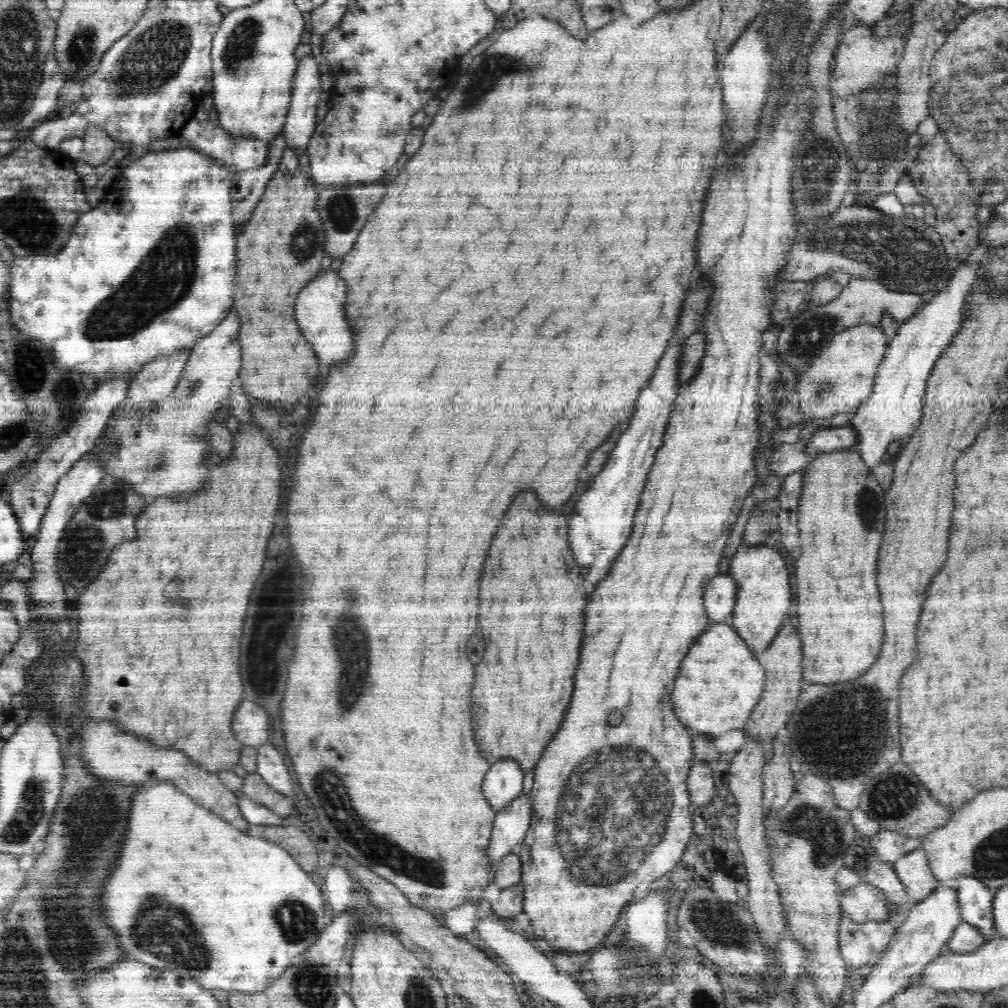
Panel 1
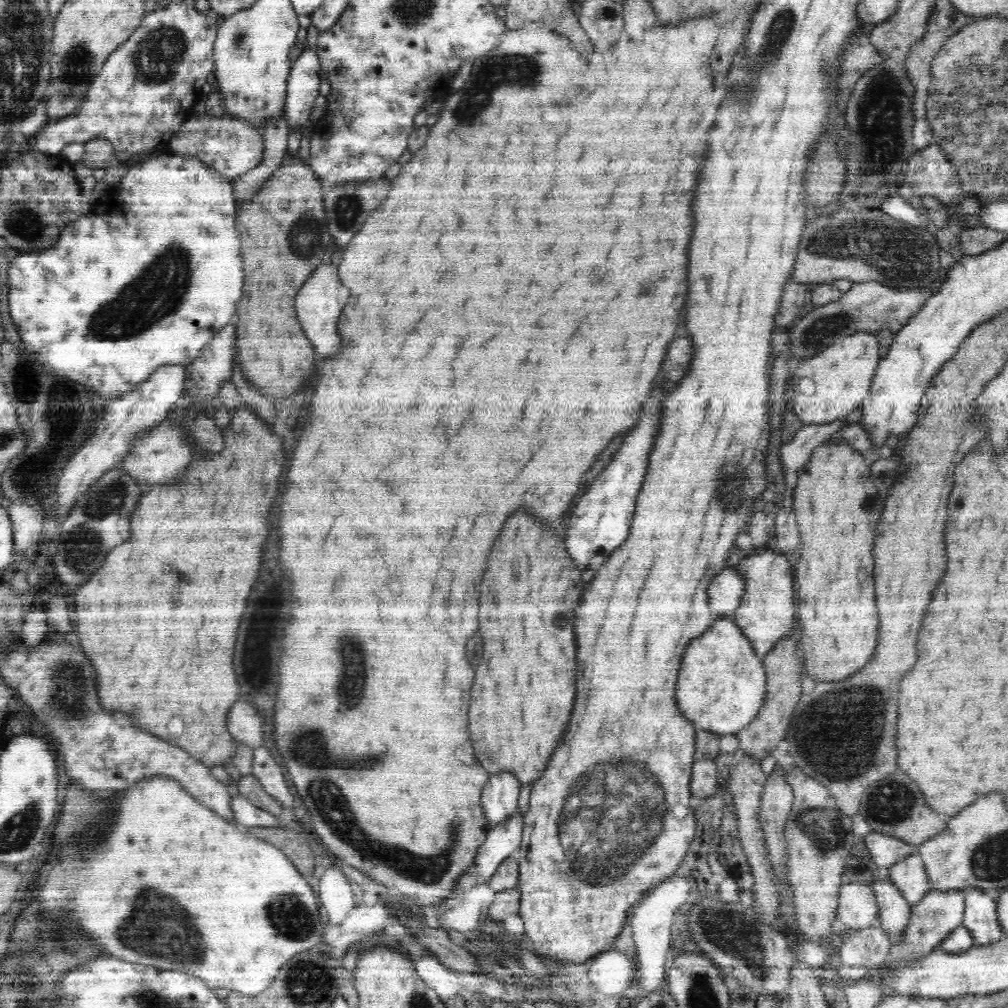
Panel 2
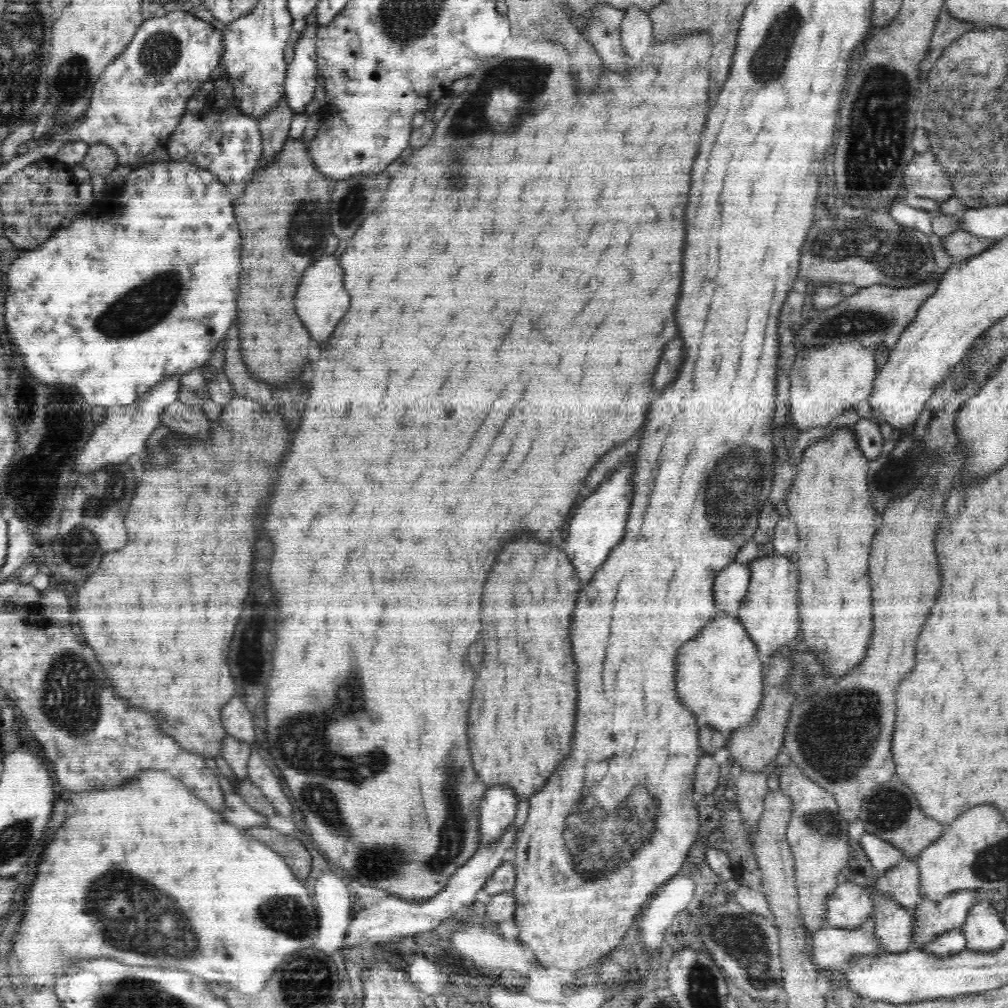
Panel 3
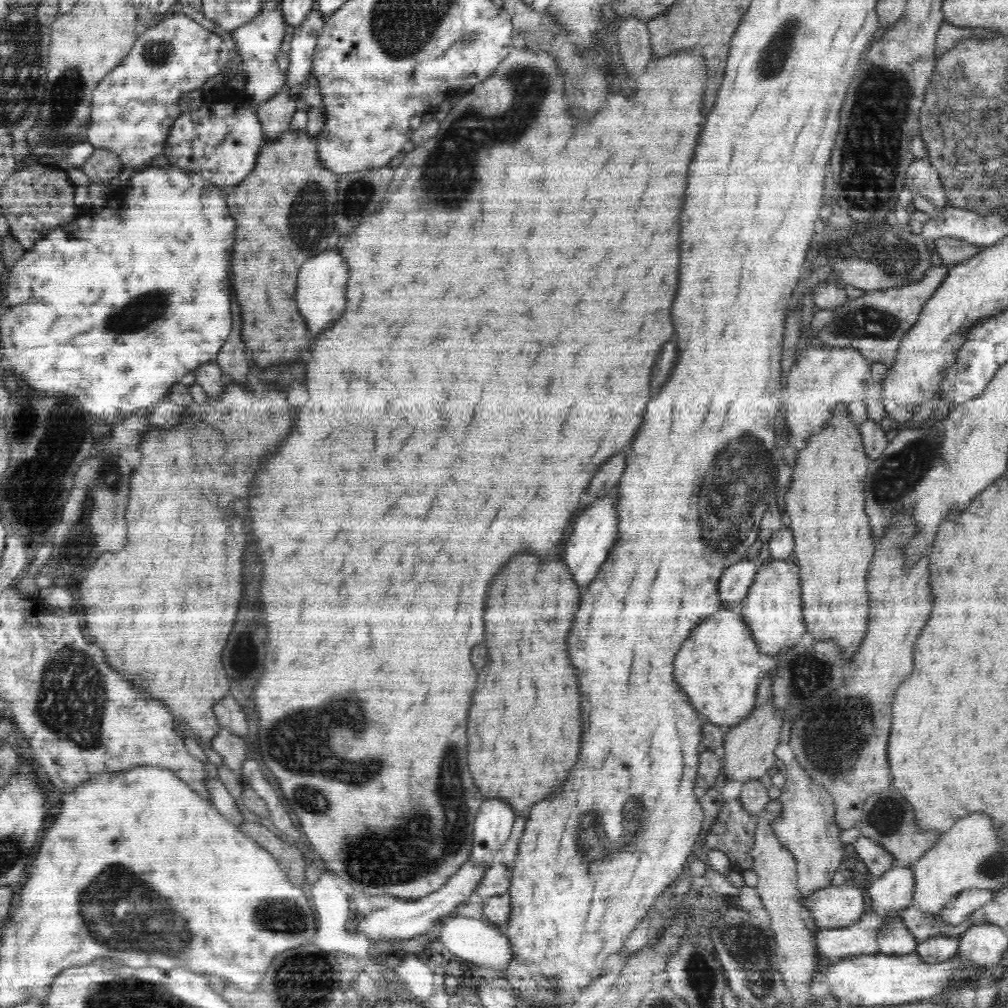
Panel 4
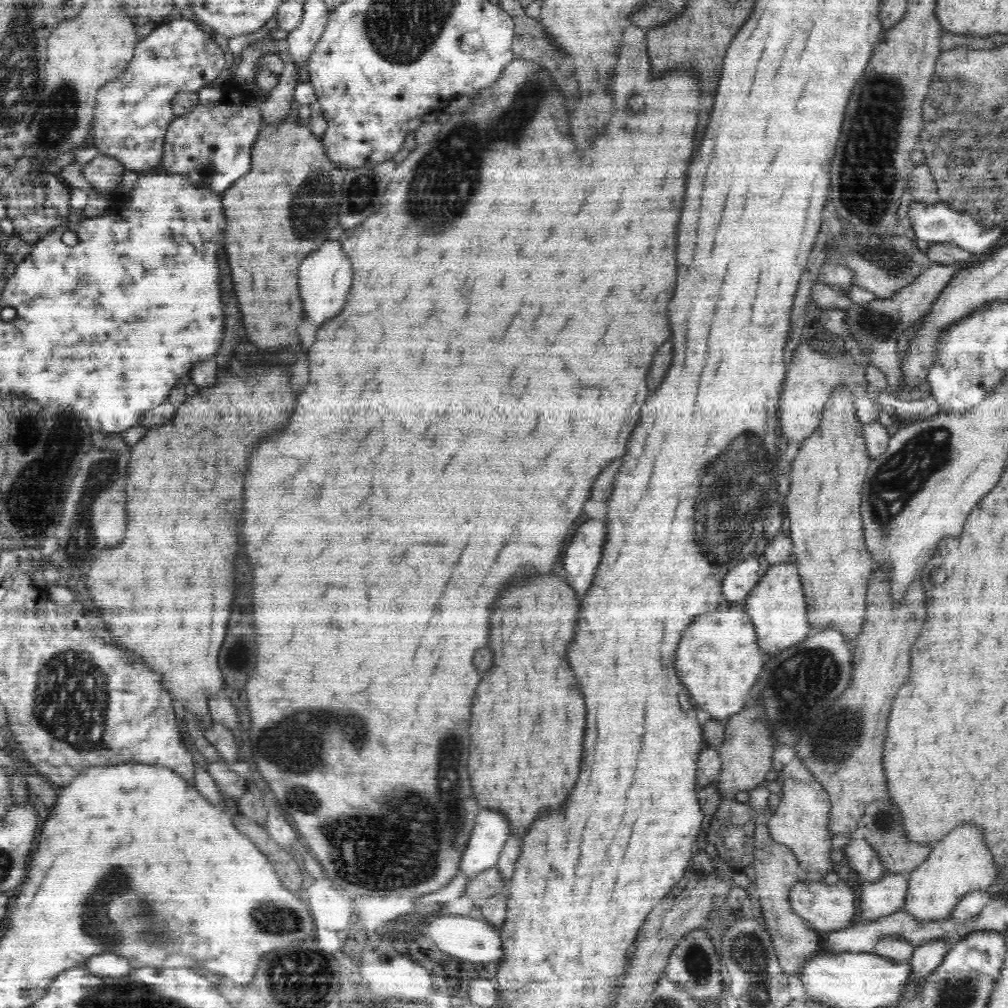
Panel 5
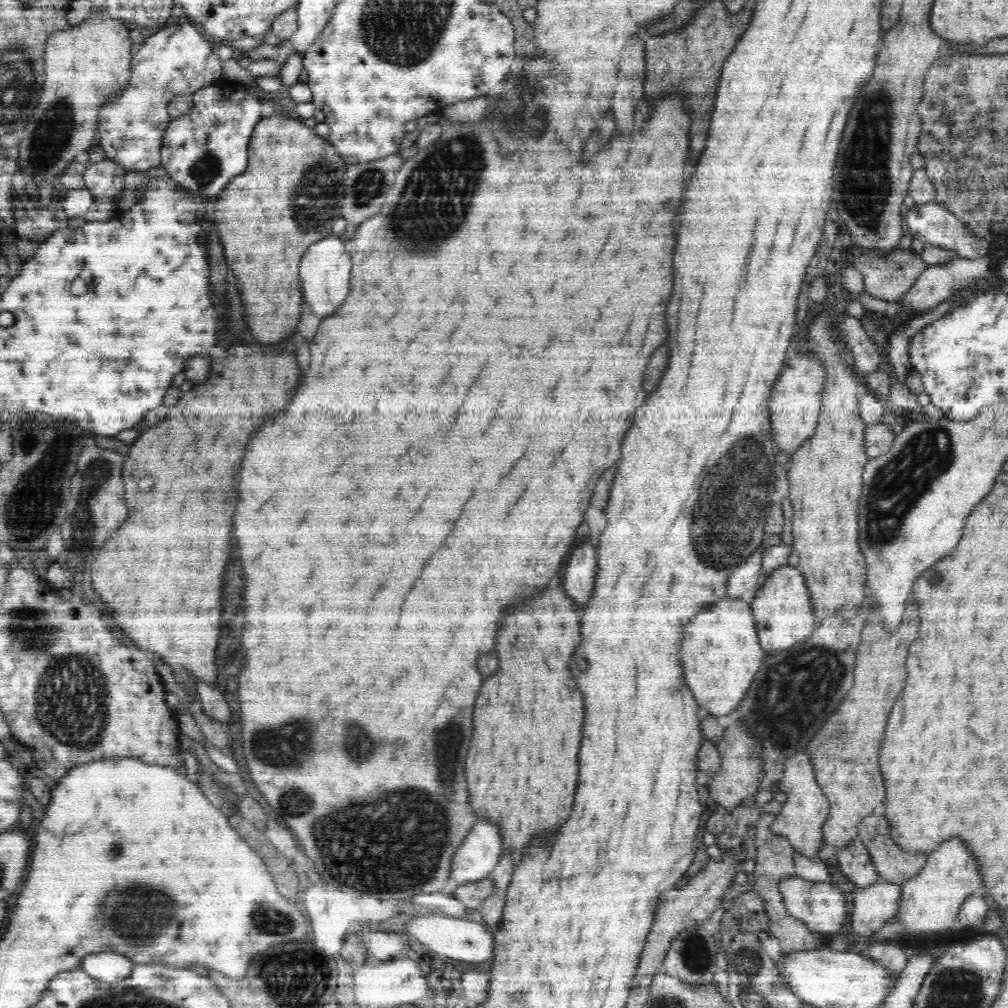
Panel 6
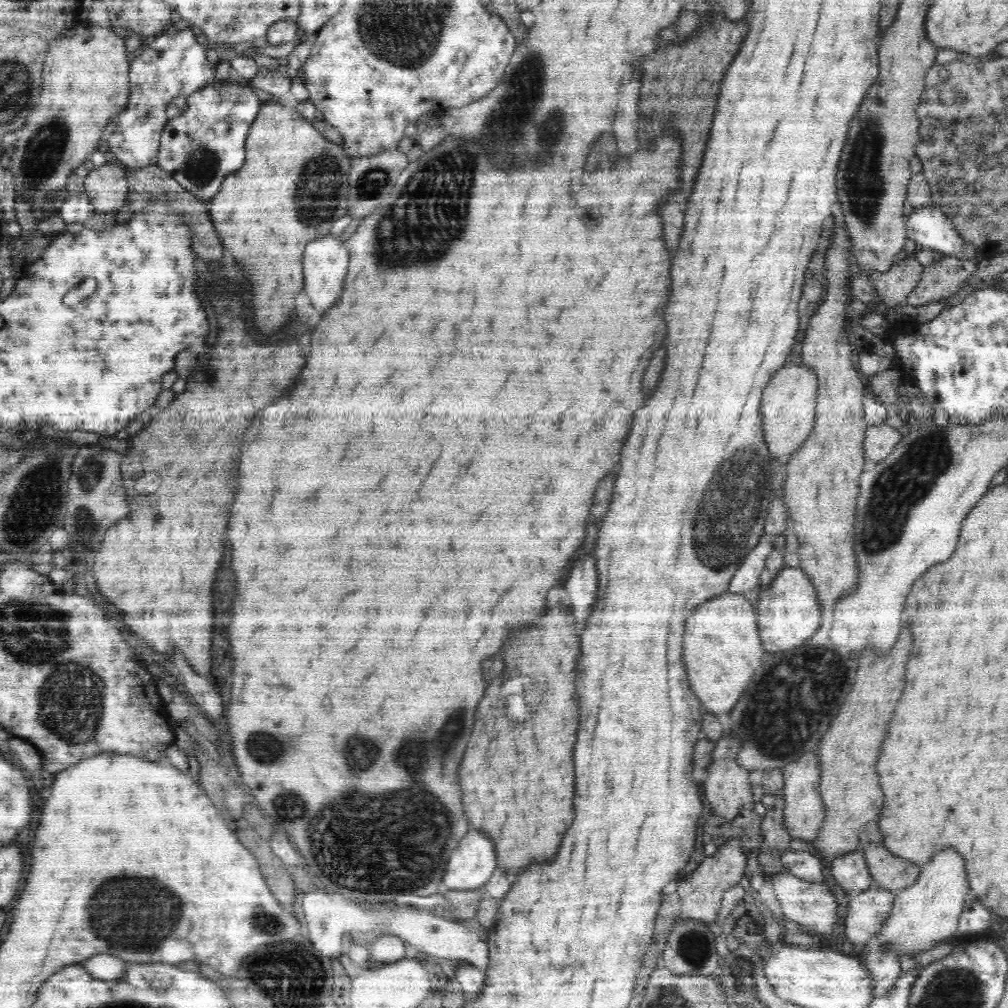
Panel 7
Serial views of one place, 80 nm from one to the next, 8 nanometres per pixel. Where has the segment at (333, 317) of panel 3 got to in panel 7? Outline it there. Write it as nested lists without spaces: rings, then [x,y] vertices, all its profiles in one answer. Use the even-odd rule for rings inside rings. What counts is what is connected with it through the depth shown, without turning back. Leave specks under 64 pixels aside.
[[[324,236],[314,242],[306,244],[304,250],[304,284],[306,292],[310,296],[312,306],[318,312],[326,312],[342,294],[344,286],[344,276],[348,272],[348,250],[344,248],[344,242],[336,236]]]

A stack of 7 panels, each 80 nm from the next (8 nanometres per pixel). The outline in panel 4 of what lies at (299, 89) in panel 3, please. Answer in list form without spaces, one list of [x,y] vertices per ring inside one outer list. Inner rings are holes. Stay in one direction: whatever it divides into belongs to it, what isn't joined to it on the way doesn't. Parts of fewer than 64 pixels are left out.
[[[316,8],[294,29],[290,43],[290,62],[286,72],[286,83],[290,93],[299,99],[300,91],[308,84],[308,76],[312,72],[313,60],[317,49],[317,40],[322,32],[325,20]]]

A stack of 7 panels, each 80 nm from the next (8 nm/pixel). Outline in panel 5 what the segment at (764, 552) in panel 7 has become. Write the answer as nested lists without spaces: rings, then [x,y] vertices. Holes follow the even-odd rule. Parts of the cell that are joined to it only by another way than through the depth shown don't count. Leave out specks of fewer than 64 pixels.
[[[752,554],[728,571],[722,586],[724,603],[740,604],[748,599],[761,580],[758,557],[757,554]]]

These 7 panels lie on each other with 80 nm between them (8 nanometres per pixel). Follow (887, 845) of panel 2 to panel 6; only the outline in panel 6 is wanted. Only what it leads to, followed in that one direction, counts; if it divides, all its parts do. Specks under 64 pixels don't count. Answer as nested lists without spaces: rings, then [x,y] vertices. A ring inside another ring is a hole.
[[[859,839],[849,846],[839,848],[834,855],[840,872],[858,889],[879,882],[879,876],[870,859],[868,849]]]

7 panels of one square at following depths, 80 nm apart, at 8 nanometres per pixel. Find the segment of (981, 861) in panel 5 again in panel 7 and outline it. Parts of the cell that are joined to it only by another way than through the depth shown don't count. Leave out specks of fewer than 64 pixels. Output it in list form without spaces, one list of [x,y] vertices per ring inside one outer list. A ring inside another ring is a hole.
[[[944,850],[922,868],[912,886],[896,892],[888,918],[877,932],[881,950],[897,950],[897,954],[918,954],[930,950],[942,940],[956,937],[959,916],[970,899],[964,860],[954,850]]]

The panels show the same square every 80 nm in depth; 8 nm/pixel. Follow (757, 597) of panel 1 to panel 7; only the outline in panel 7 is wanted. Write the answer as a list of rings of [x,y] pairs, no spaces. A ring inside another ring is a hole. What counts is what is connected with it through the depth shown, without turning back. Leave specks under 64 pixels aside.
[[[800,566],[782,568],[772,584],[759,595],[757,624],[764,648],[776,653],[805,644],[820,628],[823,610],[813,584]]]

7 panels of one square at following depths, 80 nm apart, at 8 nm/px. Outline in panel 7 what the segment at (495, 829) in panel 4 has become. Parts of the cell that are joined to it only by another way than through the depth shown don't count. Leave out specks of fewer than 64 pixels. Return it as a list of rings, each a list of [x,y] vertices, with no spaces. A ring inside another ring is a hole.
[[[470,830],[450,856],[443,874],[441,890],[480,888],[490,880],[496,867],[494,843],[487,834]]]

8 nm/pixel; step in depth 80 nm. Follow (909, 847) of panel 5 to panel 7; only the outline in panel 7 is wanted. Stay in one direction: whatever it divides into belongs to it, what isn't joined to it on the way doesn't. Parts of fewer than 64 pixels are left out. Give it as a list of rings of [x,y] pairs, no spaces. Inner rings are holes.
[[[878,820],[862,826],[859,844],[873,880],[870,888],[899,892],[912,886],[920,876],[920,866],[888,852],[879,834]]]

